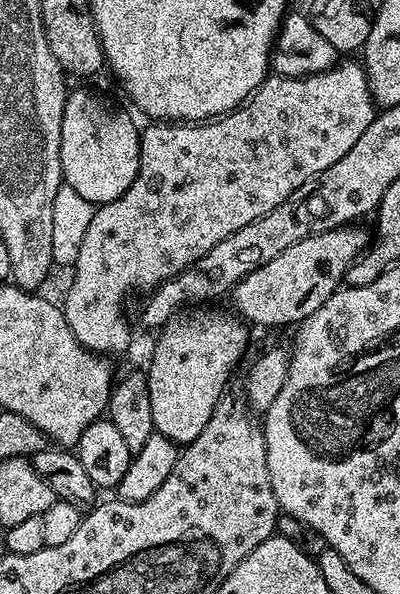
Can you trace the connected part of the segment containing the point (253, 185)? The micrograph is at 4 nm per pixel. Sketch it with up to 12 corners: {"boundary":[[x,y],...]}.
{"boundary":[[359,61],[269,76],[143,127],[64,302],[87,350],[123,302],[342,160],[378,107]]}

